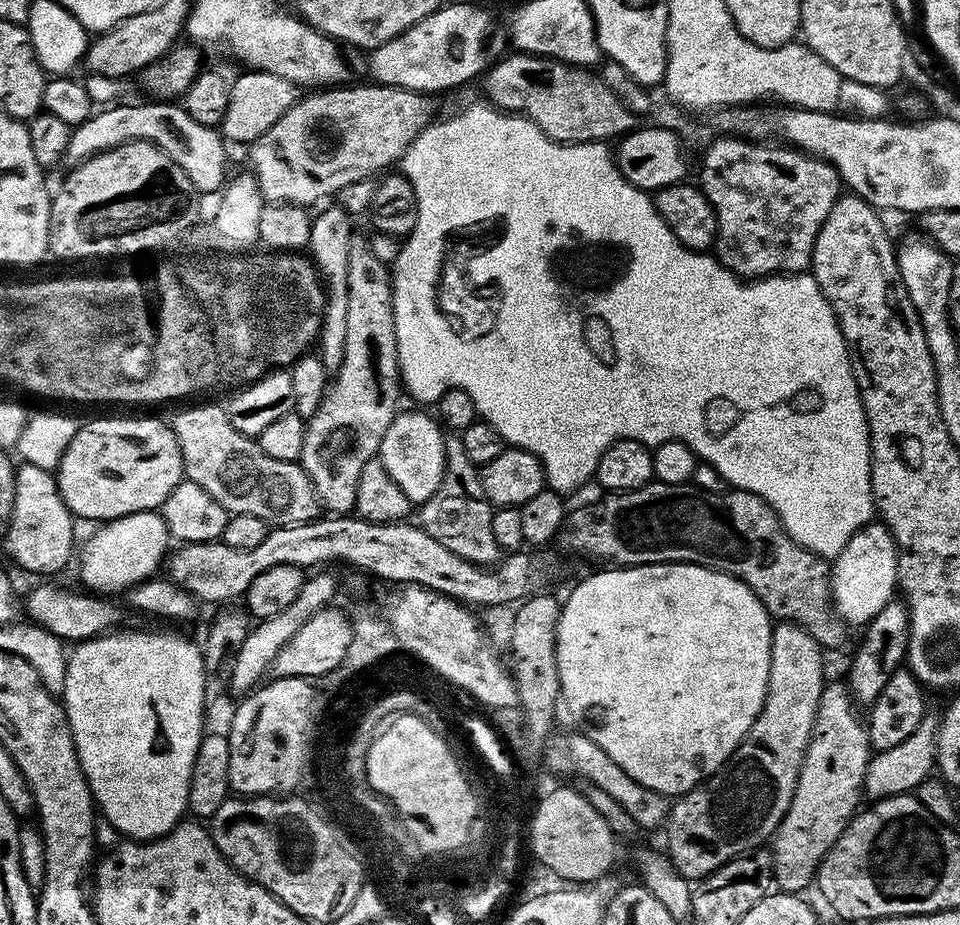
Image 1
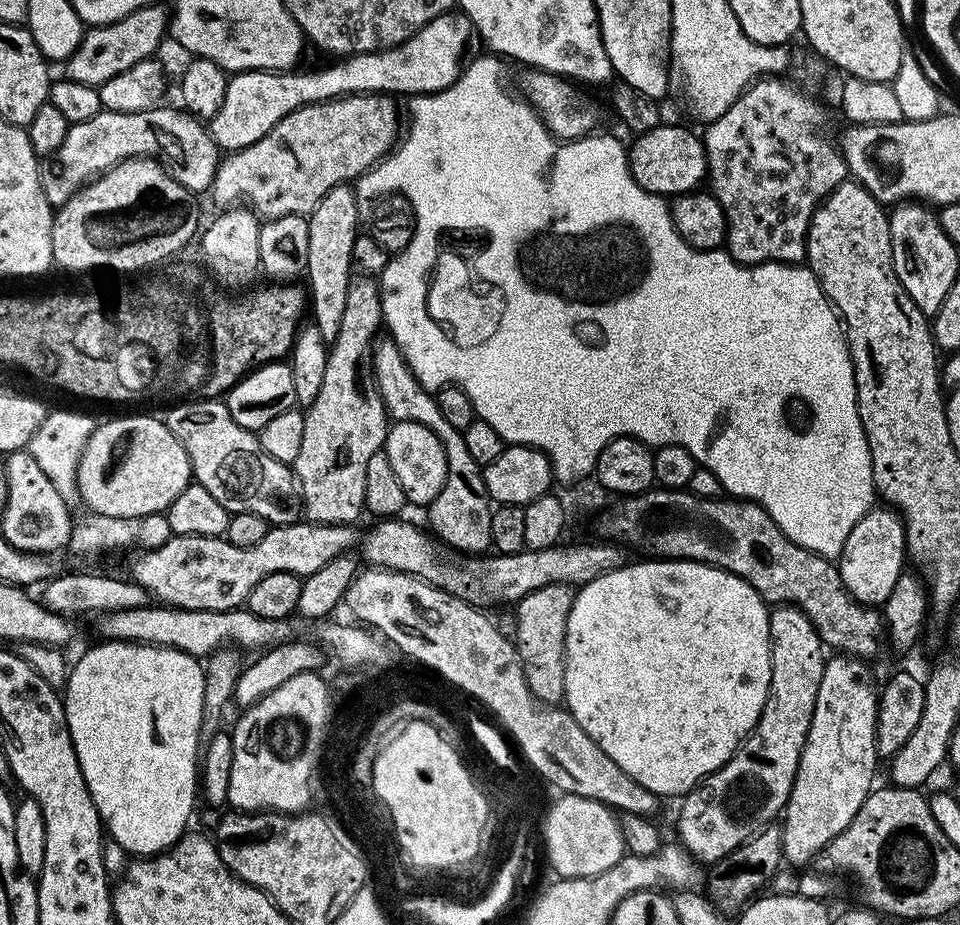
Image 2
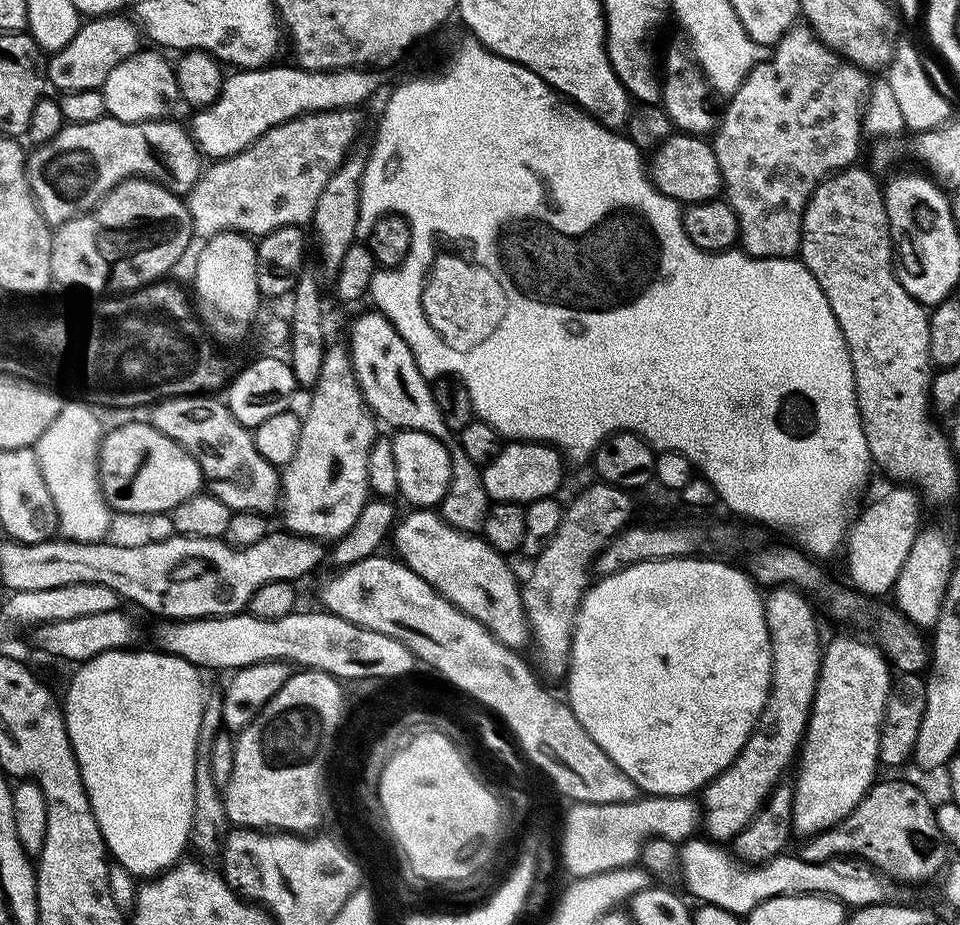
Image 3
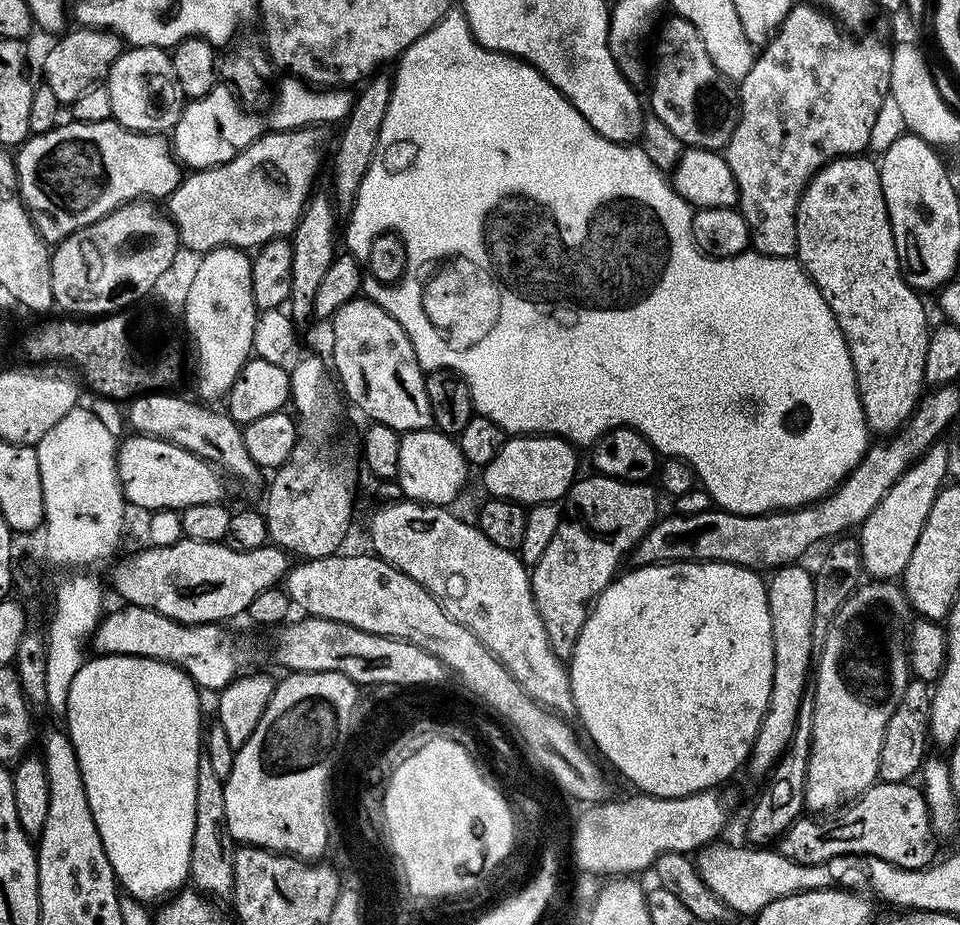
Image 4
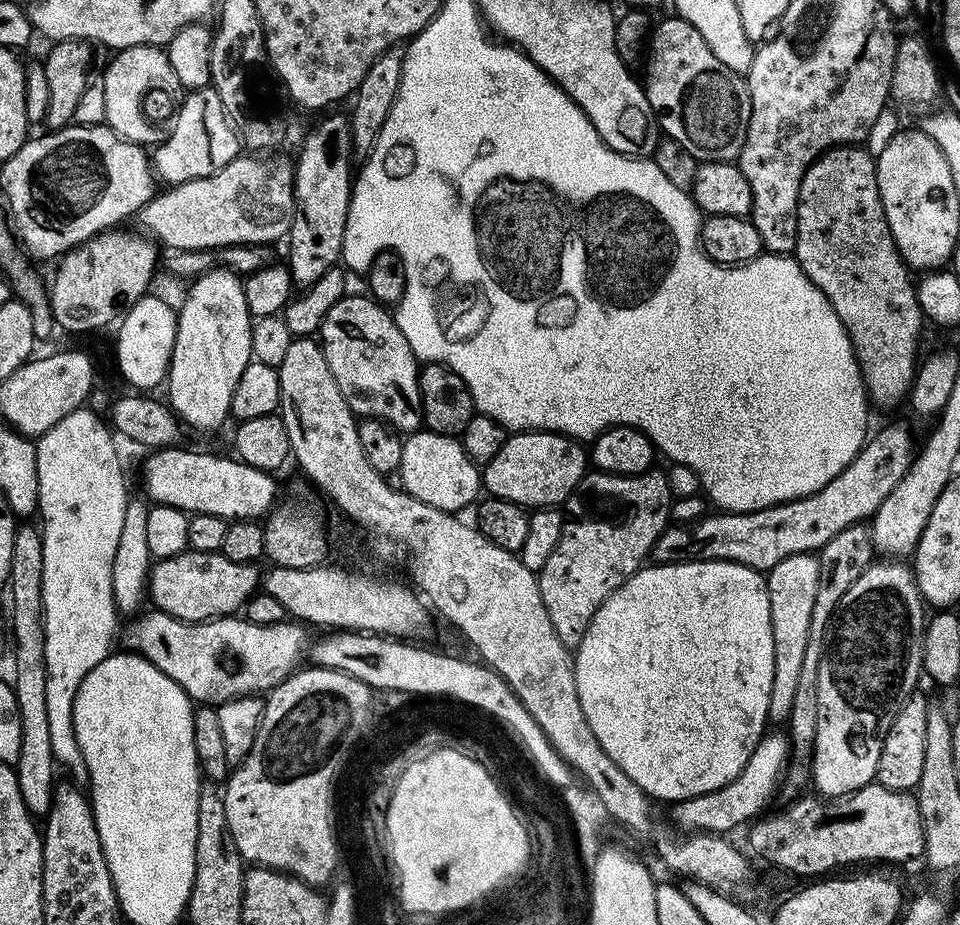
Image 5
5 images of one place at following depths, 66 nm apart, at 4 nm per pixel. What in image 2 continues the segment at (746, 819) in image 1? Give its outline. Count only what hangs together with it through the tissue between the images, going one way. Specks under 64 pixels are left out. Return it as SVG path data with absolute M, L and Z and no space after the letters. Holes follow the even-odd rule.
M793 604L773 607L768 613L768 629L772 639L772 677L762 714L736 753L717 772L712 772L687 792L676 820L679 843L708 866L727 860L742 842L749 840L765 824L773 823L788 805L806 734L810 730L810 718L814 718L814 702L818 702L818 682L822 682L822 674L826 671L826 645L820 641L816 627L802 610Z

